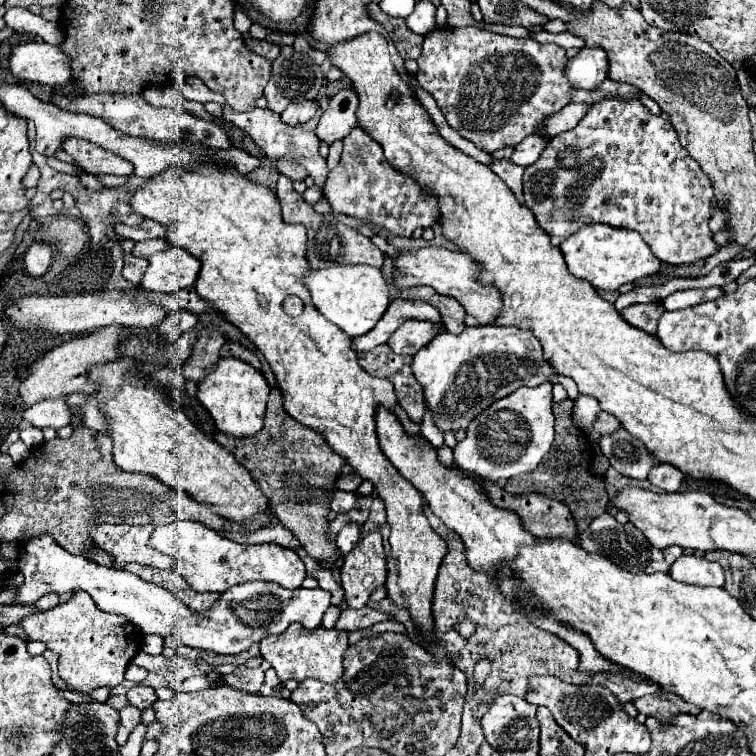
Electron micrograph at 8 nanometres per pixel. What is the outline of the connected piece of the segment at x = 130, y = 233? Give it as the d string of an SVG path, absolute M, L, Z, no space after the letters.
M145 219L145 223L137 225L137 227L127 227L123 223L117 223L115 225L115 233L121 237L121 239L133 239L133 241L145 241L145 239L165 239L167 233L165 233L165 227L161 223L155 223L151 219Z

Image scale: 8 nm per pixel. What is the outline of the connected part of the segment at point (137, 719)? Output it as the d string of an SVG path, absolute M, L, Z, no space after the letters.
M127 705L125 709L119 711L121 719L119 719L119 731L117 731L117 743L125 745L125 741L129 739L131 731L141 723L141 711L133 705Z

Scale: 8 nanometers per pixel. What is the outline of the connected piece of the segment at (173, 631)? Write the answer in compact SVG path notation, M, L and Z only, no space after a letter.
M49 533L37 535L35 539L29 539L25 543L21 569L25 581L19 587L19 605L33 605L45 593L67 593L83 589L91 595L101 611L127 617L147 635L179 635L189 647L209 649L223 655L237 655L241 651L247 651L249 645L259 643L267 635L283 633L295 621L307 629L315 629L321 625L321 617L331 605L331 593L323 591L321 587L285 589L267 581L247 581L221 593L211 611L207 609L203 613L197 613L191 611L175 595L167 593L163 587L147 583L133 573L101 567L81 555L71 555L61 545L57 545Z

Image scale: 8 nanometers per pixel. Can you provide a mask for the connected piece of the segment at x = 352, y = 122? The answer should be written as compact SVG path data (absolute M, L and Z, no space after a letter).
M343 89L335 97L331 97L329 107L323 111L315 135L319 141L333 145L335 141L343 141L355 127L357 127L357 111L359 99L355 97L353 89Z

